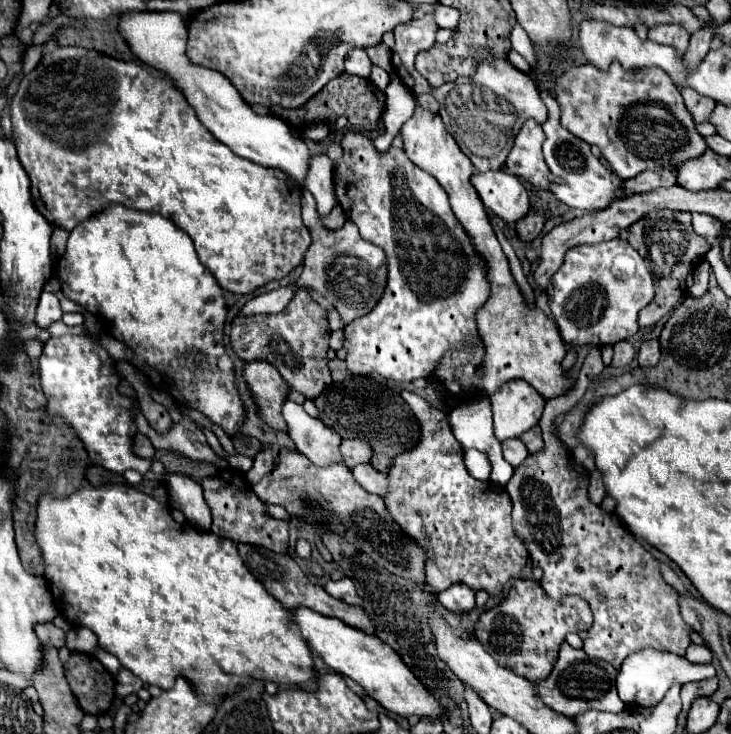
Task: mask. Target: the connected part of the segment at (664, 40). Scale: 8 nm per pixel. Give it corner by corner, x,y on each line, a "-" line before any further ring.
659,24
659,26
649,28
649,40
659,42
659,44
671,44
677,48
679,54
685,54
687,44
689,44
689,34
679,24

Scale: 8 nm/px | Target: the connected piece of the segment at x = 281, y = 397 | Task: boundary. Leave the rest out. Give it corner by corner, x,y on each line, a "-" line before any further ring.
261,360
247,362
243,368
243,378
251,390
259,418
267,426
285,432
287,424
281,416
281,406
285,402
289,386
281,378
281,374
275,370
275,366

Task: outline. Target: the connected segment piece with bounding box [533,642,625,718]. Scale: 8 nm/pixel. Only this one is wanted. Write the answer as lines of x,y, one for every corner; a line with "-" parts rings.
565,642
559,650
559,658
553,672
543,680
533,682
533,686
535,686
535,696
539,696
543,704
547,704
551,710
567,718
573,718
591,708
605,712
621,712
625,704
617,696
615,676
617,670
609,662
591,658
583,650
575,650

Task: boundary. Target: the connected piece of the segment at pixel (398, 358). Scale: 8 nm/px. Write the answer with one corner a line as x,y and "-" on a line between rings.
355,132
345,134
345,138
341,140
341,144
343,144
345,154
337,162
335,174
333,174
335,194
337,194
337,200
339,200
339,206
357,224
357,228
361,232
361,238
367,240
367,242
371,242
371,244
375,244
375,246
379,246
387,254
387,286
385,286
385,292
381,296
381,302
377,302
375,308
369,314
357,318
357,320
353,320
351,324
345,326
345,344
343,344
343,348
347,350
347,356
345,356
347,368
353,374
371,374
371,372
377,372
383,378
395,380
395,382
413,382
415,378
429,378
433,374
433,370
439,366
443,354
447,354
449,350
469,350
469,348
475,348
479,344
481,336
479,336
479,330
477,330
477,310
491,296
491,284
487,280
487,262
479,256
479,252
475,250
473,240
469,238
469,234
465,232
465,228
459,224
457,216
453,214
453,210
449,206
449,200
447,200
447,194
439,186
439,182
431,174
427,174
425,170
419,170
419,166
415,166
405,156
405,152
401,148
393,148
391,146
385,154
381,154
381,152
377,152
373,148
373,144
371,144
369,138
365,138
361,134
355,134

